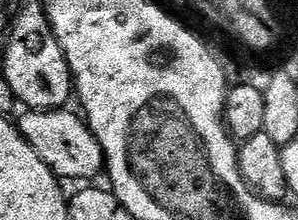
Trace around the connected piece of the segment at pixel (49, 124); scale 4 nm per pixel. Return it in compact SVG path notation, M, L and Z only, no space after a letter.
M71 109L58 111L24 110L23 116L17 119L17 126L25 141L45 161L45 165L60 181L66 179L95 179L105 171L103 146L96 141L90 127Z

